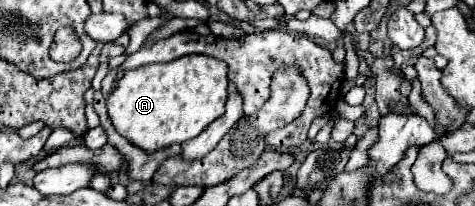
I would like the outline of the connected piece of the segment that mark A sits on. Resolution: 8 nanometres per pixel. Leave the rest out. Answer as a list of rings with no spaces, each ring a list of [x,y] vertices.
[[[186,55],[170,63],[150,63],[134,71],[126,71],[118,81],[118,89],[108,97],[108,115],[116,131],[144,151],[164,149],[172,143],[184,143],[200,135],[214,119],[224,113],[228,101],[228,65],[208,55]]]

